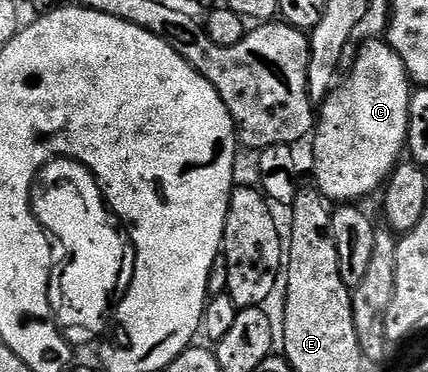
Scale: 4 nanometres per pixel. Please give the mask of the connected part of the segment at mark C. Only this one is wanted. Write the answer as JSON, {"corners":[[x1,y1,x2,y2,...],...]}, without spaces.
{"corners":[[385,38,368,39,357,48,357,51,358,56,354,59,354,68,351,69,350,76,346,80,343,78,322,100,316,115,316,126,312,132,314,179,318,182,315,183,317,190,321,191,327,200,338,205,362,201,358,199,372,194,377,187,379,190,407,150,412,80,406,72,404,61,400,61,400,57,390,48]]}

